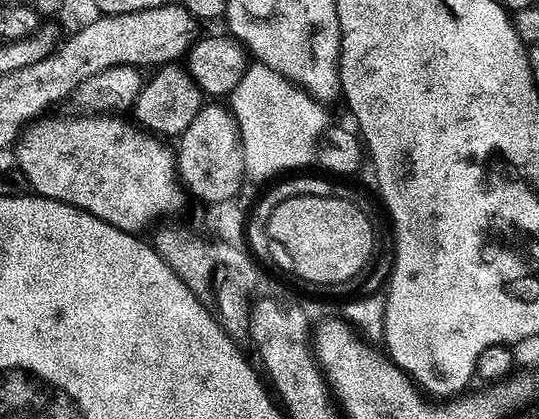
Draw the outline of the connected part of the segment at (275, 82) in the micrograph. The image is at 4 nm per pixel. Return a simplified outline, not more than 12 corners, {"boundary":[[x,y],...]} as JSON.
{"boundary":[[259,62],[234,86],[244,174],[313,163],[330,121]]}

